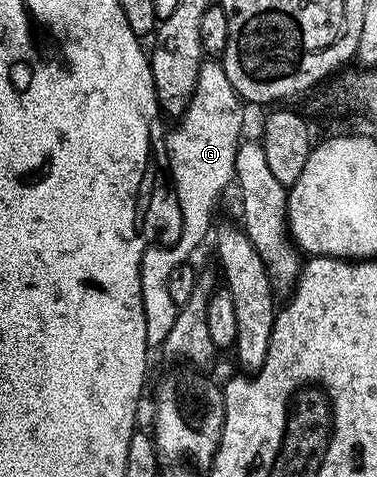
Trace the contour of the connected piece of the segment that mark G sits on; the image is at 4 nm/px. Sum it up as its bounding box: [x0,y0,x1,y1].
[141,60,244,347]

